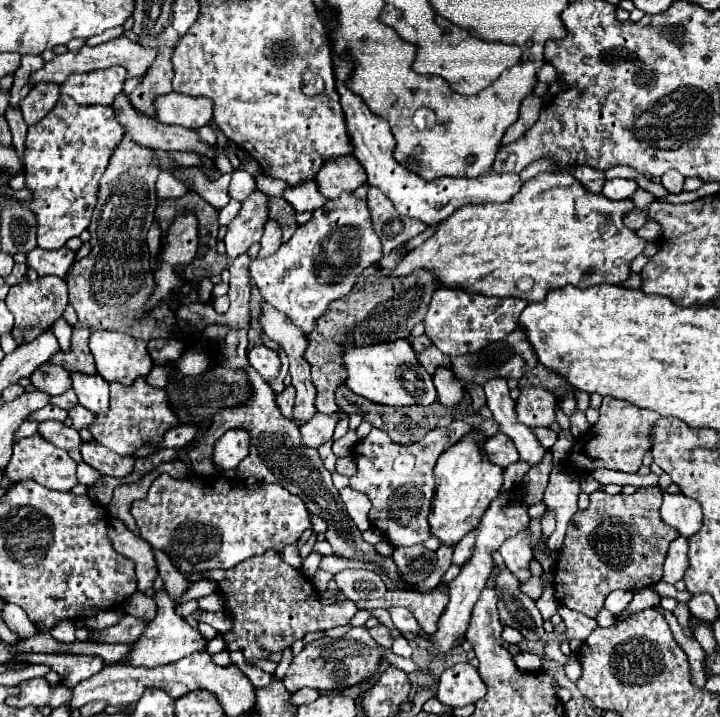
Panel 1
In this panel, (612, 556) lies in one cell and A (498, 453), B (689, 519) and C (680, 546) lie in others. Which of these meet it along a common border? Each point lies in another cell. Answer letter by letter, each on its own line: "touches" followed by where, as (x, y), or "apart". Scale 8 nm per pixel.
A: apart
B: touches (663, 520)
C: touches (666, 555)

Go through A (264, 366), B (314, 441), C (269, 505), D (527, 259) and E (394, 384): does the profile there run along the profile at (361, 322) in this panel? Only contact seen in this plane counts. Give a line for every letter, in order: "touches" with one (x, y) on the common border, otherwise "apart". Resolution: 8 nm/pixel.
A: apart
B: touches (327, 413)
C: apart
D: touches (419, 268)
E: touches (362, 344)

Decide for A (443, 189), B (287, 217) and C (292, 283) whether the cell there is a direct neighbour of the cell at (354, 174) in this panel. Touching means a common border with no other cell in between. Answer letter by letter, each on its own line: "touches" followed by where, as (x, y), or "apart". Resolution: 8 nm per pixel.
A: touches (362, 166)
B: apart
C: touches (340, 195)

